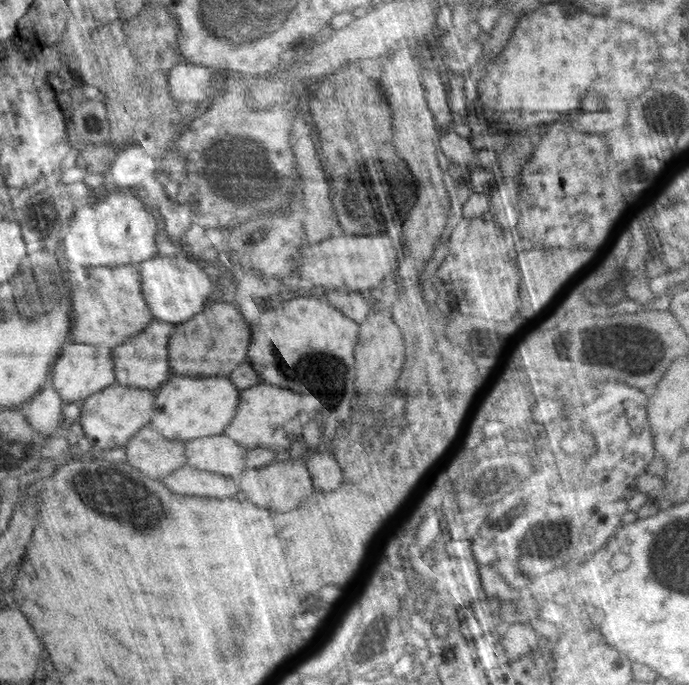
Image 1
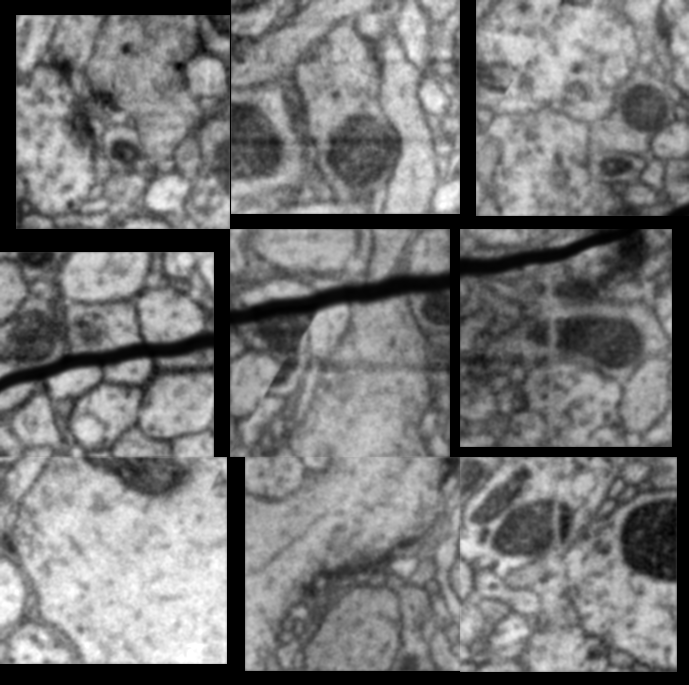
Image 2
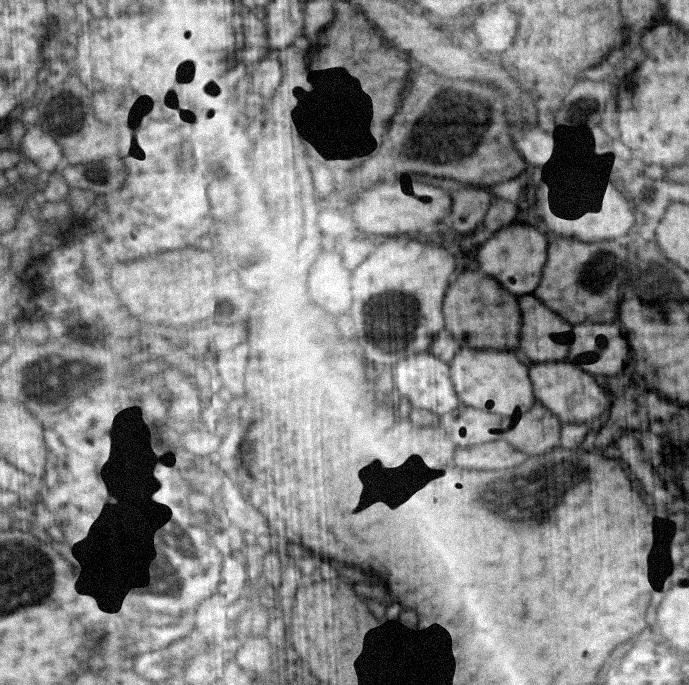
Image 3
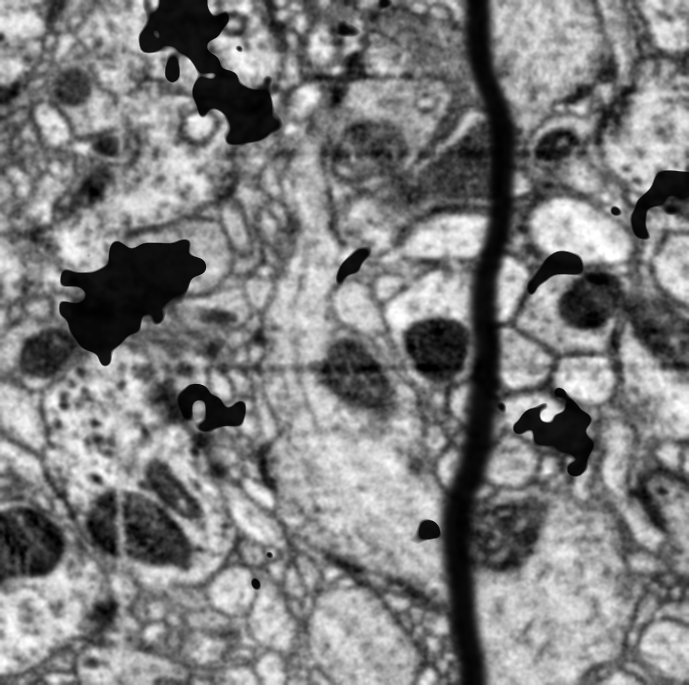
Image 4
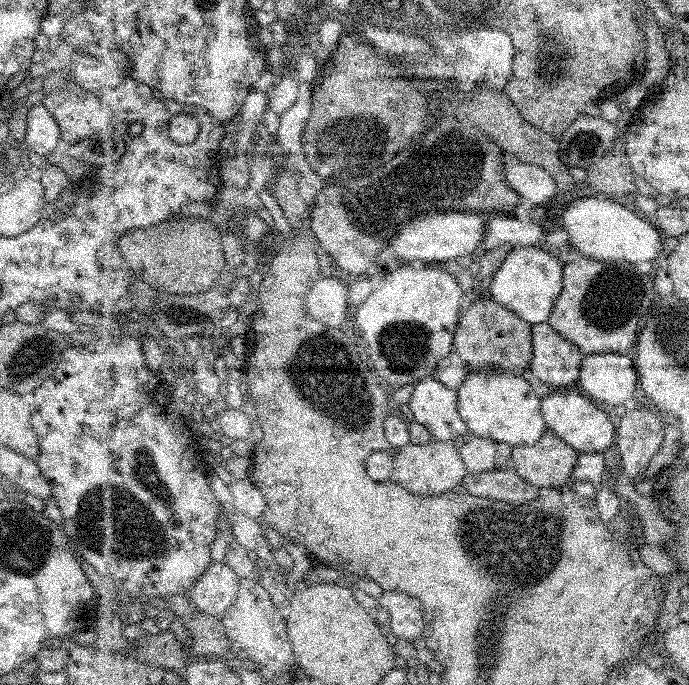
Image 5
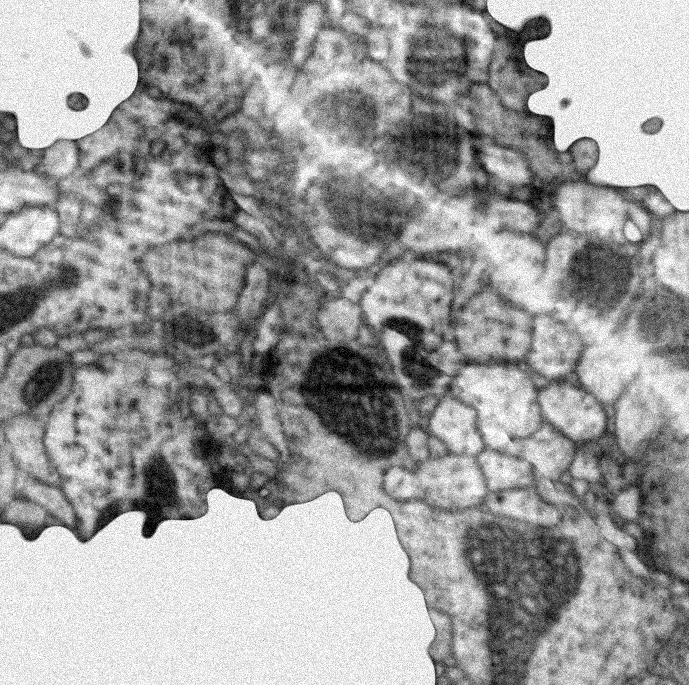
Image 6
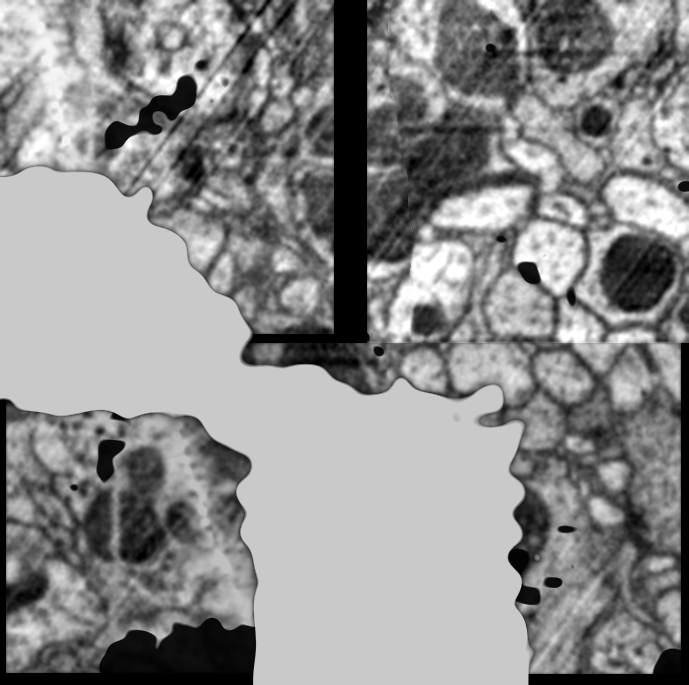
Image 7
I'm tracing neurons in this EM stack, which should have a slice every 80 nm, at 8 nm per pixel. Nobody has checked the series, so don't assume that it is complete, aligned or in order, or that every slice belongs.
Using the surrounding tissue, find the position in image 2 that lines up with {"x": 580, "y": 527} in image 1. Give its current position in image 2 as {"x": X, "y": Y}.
{"x": 561, "y": 515}

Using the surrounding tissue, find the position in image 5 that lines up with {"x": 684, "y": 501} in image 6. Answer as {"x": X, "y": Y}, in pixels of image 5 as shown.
{"x": 688, "y": 507}

